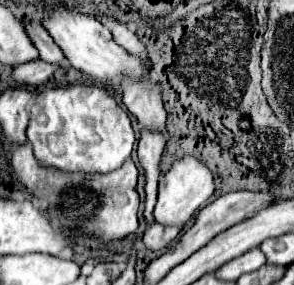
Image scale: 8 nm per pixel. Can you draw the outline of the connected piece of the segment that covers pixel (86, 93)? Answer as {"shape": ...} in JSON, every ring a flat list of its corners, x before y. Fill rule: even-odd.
{"shape":[[93,85,53,87,39,93,31,107,27,139,41,167,83,173,111,173,119,169,131,157,135,143,127,111,105,89]]}

